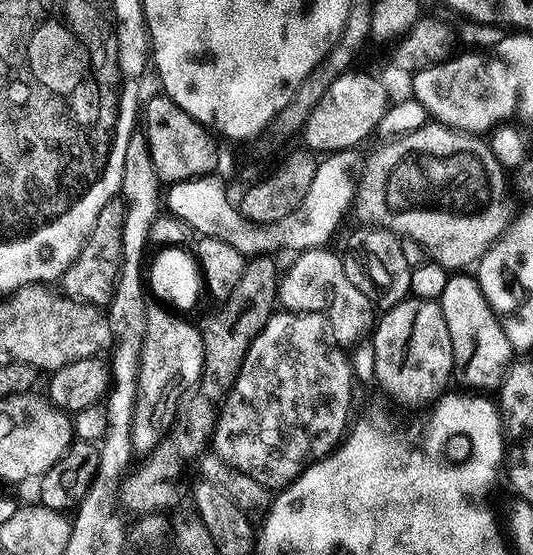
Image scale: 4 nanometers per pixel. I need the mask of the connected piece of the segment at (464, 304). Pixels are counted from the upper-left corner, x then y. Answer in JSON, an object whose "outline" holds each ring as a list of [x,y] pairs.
{"outline":[[[450,275],[439,303],[443,318],[447,318],[447,331],[451,334],[453,371],[456,379],[461,379],[466,389],[476,390],[481,394],[492,393],[492,388],[493,391],[500,389],[507,370],[515,359],[515,351],[495,310],[488,304],[476,275]]]}

